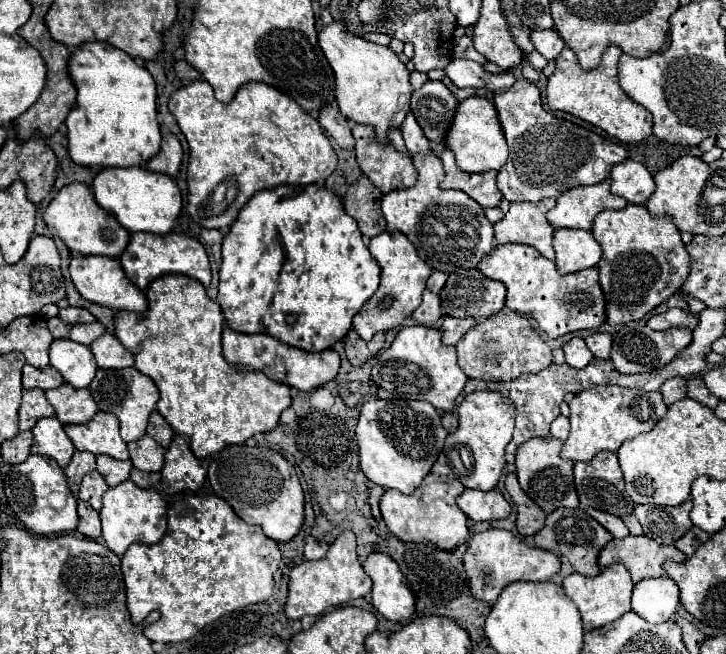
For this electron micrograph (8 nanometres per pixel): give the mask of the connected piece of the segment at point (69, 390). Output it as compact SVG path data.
M63 383L57 389L49 389L47 401L55 409L55 417L67 425L67 423L87 423L95 413L97 405L89 393L89 389L75 389Z

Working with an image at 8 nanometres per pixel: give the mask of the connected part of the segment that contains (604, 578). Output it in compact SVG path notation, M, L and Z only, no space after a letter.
M621 563L605 567L597 577L585 577L585 575L579 575L579 573L571 573L571 575L567 575L563 579L563 589L575 601L575 605L579 607L585 631L603 627L603 625L611 623L611 621L619 619L627 611L631 611L633 581L631 581L629 571Z

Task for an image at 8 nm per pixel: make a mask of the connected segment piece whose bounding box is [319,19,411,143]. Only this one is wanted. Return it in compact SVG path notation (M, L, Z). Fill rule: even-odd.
M335 19L333 23L321 27L319 45L331 69L335 71L339 111L355 123L373 125L377 139L383 143L389 141L387 129L401 127L401 121L409 111L411 85L409 71L405 69L405 65L387 45L377 45L353 35L343 19Z

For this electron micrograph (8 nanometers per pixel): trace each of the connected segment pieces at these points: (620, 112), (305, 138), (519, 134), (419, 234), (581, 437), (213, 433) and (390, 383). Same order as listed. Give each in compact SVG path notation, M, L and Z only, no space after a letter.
M609 45L601 57L601 65L585 71L581 69L573 49L565 47L557 57L557 69L547 83L547 105L551 111L565 111L595 127L601 127L621 143L641 143L651 135L651 113L643 105L637 105L633 99L629 99L621 89L617 81L619 57L621 49L617 45Z
M197 79L171 95L169 111L177 119L189 143L187 213L201 227L227 229L257 191L275 189L281 185L299 187L323 183L337 167L337 155L321 131L319 121L305 113L295 101L291 101L291 97L285 97L285 93L269 89L269 85L245 85L245 89L241 89L241 93L237 93L229 105L221 105L221 101L217 101L213 95L213 87L207 81Z
M517 79L513 87L505 91L497 91L493 95L493 103L497 107L503 133L509 141L509 161L497 175L497 187L507 201L541 201L545 197L559 197L571 187L595 185L609 177L613 165L627 159L627 149L623 145L613 143L589 129L583 129L571 121L547 113L541 105L539 89L527 79Z
M429 153L413 155L417 167L417 183L407 189L395 189L383 195L381 209L387 219L387 231L401 231L415 247L419 257L433 269L453 273L457 269L473 269L485 253L495 245L493 225L485 217L483 209L459 189L441 189L443 165L441 159Z
M595 385L591 389L585 389L573 397L569 407L571 433L563 443L561 459L569 459L573 463L589 461L599 451L617 451L623 441L651 431L667 411L659 391L649 393L645 389L625 389L619 385Z
M165 275L155 279L147 289L147 315L121 311L115 317L115 333L125 349L133 353L135 367L153 379L161 399L157 411L165 417L171 429L189 437L191 451L197 459L211 457L227 445L243 445L257 433L273 431L279 425L279 415L291 405L291 389L283 383L267 379L261 371L247 371L229 365L221 353L221 333L225 317L217 301L207 297L205 287L185 275Z
M425 325L403 327L391 347L373 357L371 379L381 399L421 399L439 411L451 411L467 383L467 375L457 363L457 349L443 345L441 331Z

